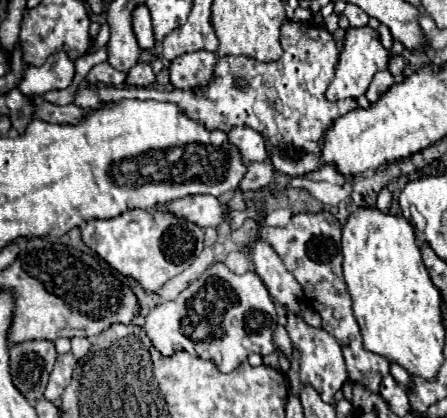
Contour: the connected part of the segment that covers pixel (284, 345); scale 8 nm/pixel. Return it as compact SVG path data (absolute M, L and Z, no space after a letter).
M276 326L276 332L272 334L272 338L274 338L272 342L276 344L278 352L282 352L282 354L290 360L290 358L292 358L292 342L290 342L290 338L288 338L284 326Z

